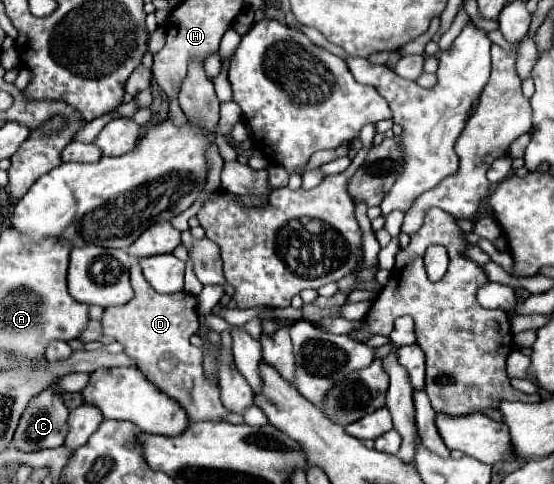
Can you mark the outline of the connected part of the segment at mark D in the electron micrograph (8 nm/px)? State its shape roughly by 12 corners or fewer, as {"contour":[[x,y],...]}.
{"contour":[[139,263],[135,297],[105,309],[147,379],[193,421],[221,421],[219,383],[205,377],[195,297],[157,293]]}

